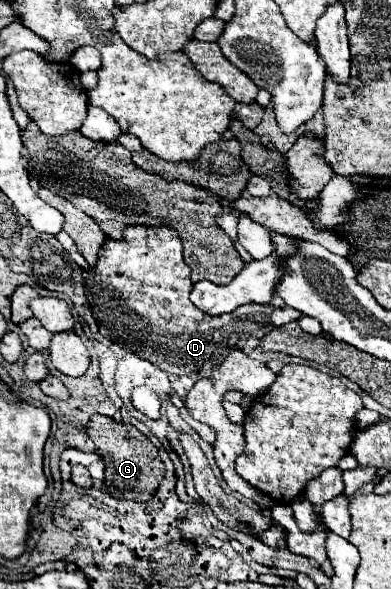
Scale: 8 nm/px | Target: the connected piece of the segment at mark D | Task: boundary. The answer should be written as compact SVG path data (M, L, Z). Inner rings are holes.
M127 227L123 235L125 235L125 241L111 239L101 247L97 265L91 267L89 275L85 275L85 287L87 287L85 291L91 303L93 317L97 319L99 333L103 337L147 359L149 363L157 365L159 369L171 375L183 377L195 371L211 369L211 367L215 369L233 349L245 347L245 343L253 337L253 333L255 333L255 339L261 339L263 335L271 333L275 327L281 327L301 317L301 313L289 307L279 295L273 295L271 303L267 305L247 303L243 307L237 307L231 313L223 313L221 319L203 315L203 311L199 311L189 301L189 293L193 287L191 267L183 261L181 241L177 237L177 231L169 227Z

